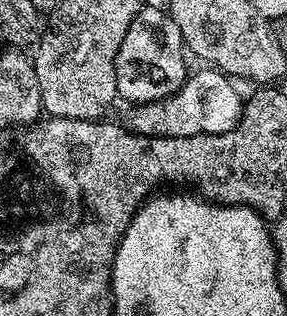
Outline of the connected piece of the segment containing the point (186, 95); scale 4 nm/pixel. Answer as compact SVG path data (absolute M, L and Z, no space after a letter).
M200 67L185 80L184 86L171 97L165 97L155 107L136 107L132 113L131 128L141 135L162 137L193 137L203 133L225 133L240 123L244 101L235 89L233 78L219 69Z

